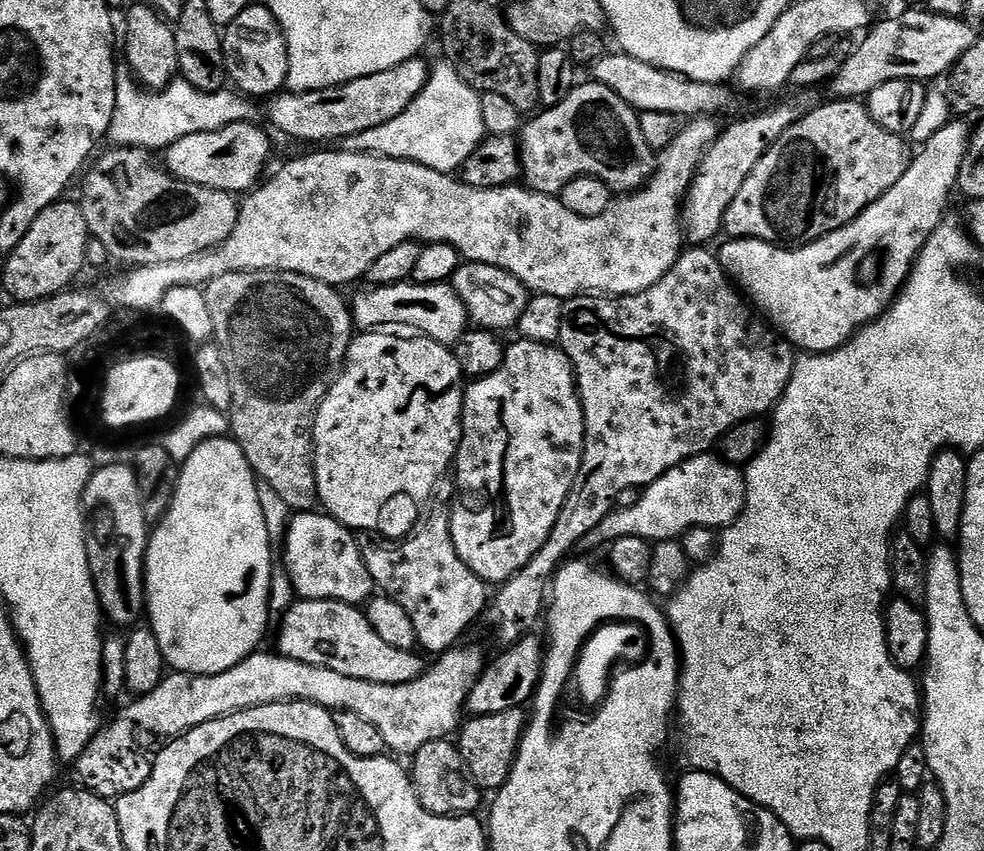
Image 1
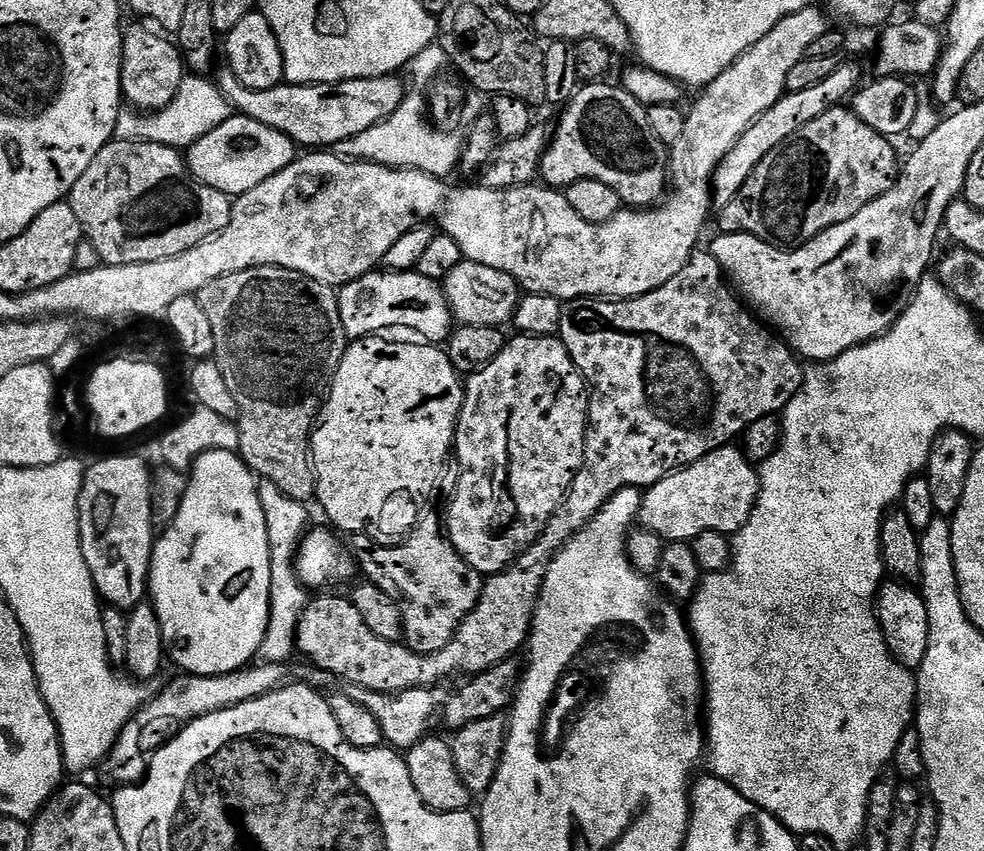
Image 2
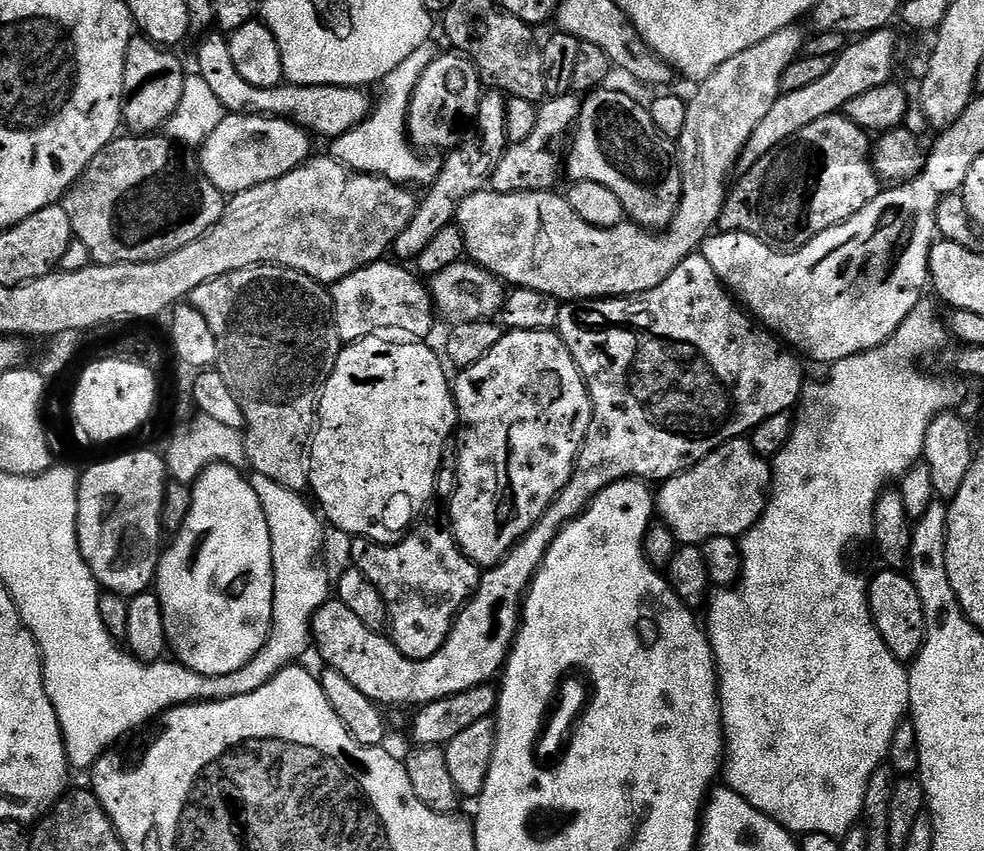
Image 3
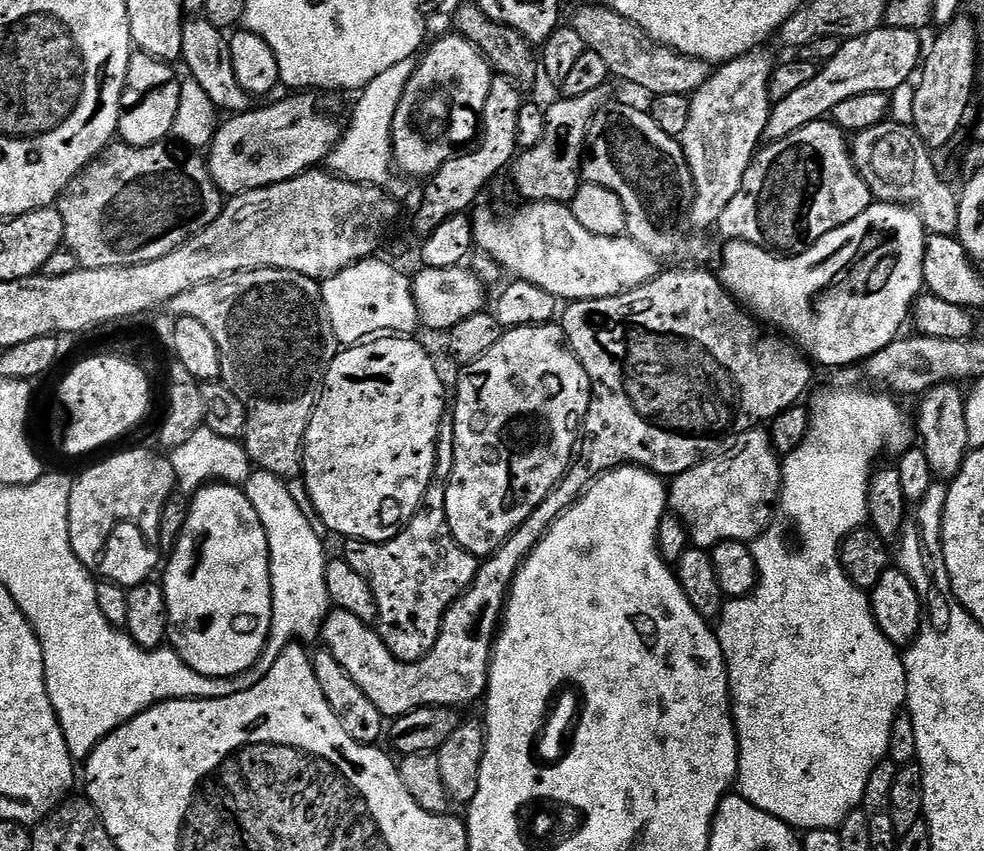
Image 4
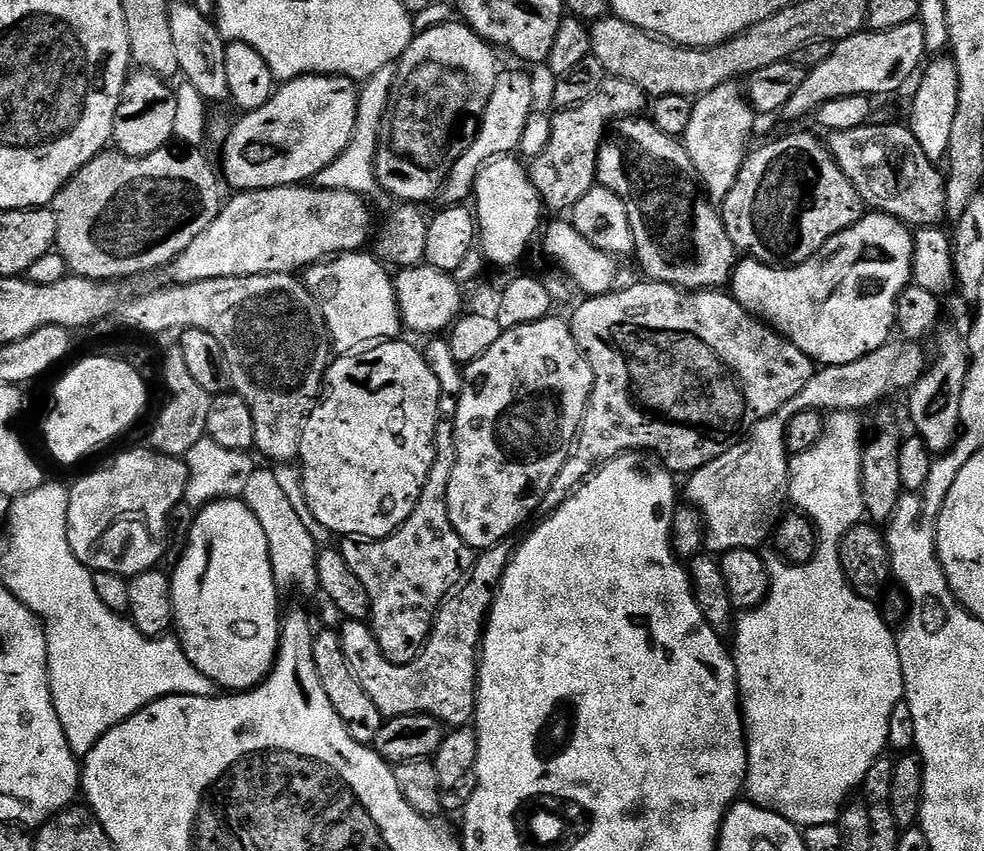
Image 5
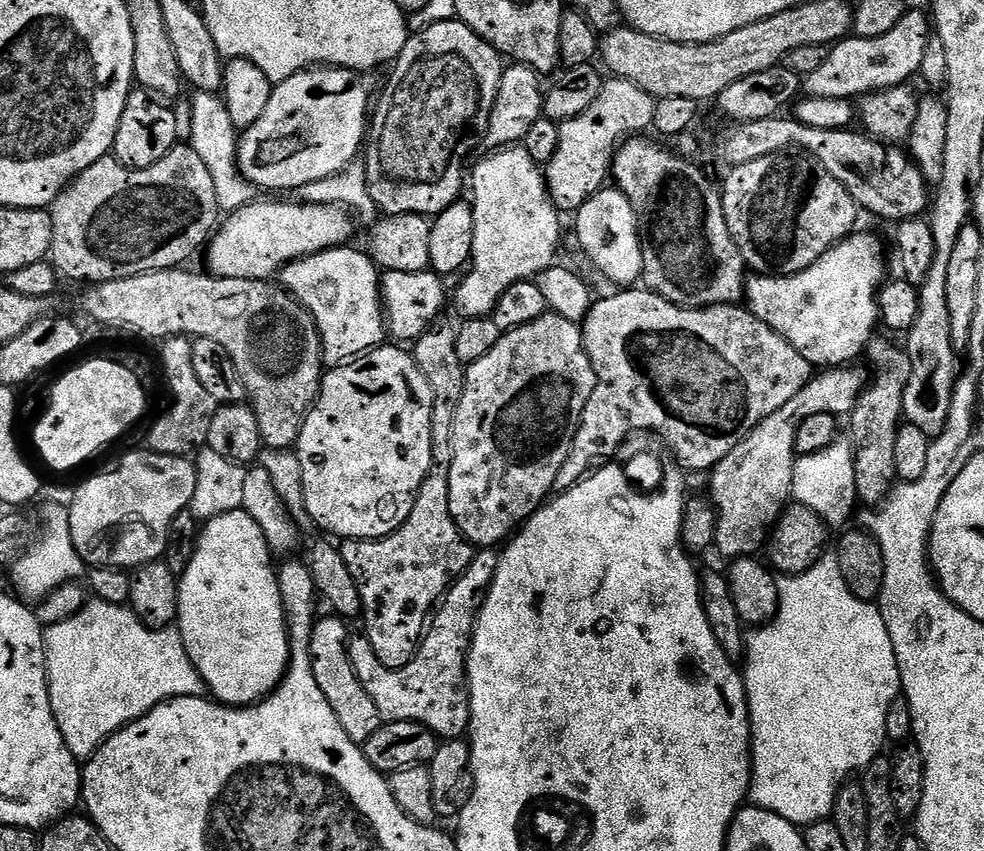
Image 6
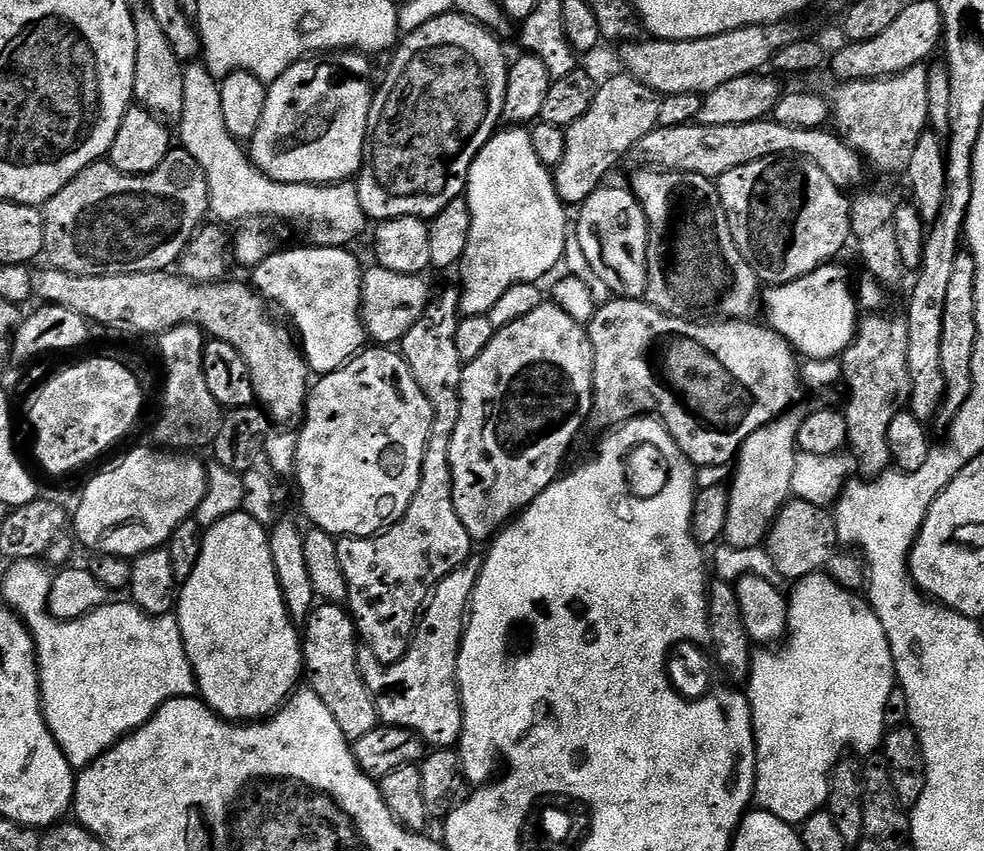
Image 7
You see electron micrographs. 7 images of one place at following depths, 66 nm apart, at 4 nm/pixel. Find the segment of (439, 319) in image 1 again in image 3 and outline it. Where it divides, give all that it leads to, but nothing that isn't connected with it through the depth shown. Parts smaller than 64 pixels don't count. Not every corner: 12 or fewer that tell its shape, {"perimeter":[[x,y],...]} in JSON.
{"perimeter":[[377,262],[331,289],[341,341],[380,328],[428,338],[429,285]]}

